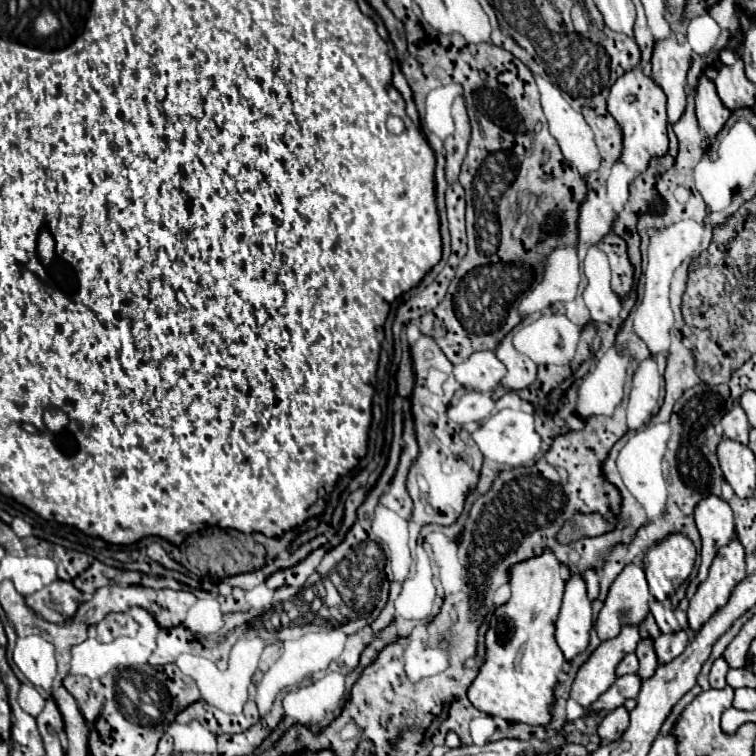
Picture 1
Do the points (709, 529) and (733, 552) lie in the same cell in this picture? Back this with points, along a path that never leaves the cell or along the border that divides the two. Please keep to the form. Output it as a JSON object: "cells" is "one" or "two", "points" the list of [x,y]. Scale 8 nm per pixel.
{"cells":"two","points":[[696,592],[699,584],[707,578],[712,561],[714,561],[718,551],[723,546],[726,546],[736,535]]}

